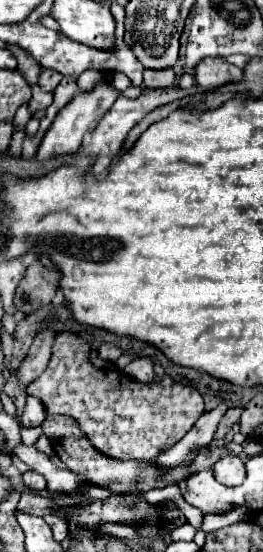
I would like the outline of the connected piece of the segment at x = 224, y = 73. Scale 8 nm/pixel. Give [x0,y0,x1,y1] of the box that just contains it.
[194,59,242,91]

